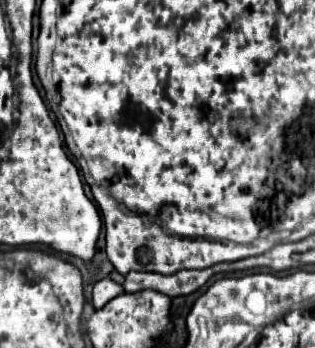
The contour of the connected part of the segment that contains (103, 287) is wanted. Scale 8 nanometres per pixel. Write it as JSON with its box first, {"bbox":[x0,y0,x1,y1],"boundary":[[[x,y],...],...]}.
{"bbox":[94,277,124,308],"boundary":[[[106,277],[94,284],[94,308],[102,308],[108,304],[112,298],[120,296],[124,292],[122,284],[114,282],[111,278]]]}

